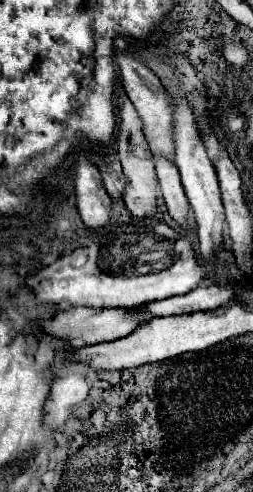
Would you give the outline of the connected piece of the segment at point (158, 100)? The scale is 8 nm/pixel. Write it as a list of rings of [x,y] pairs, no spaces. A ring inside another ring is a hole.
[[[119,54],[117,56],[119,68],[121,68],[121,78],[123,78],[123,86],[125,92],[129,96],[129,100],[133,102],[133,106],[137,108],[143,124],[145,124],[145,136],[149,142],[149,148],[155,156],[163,156],[169,162],[175,162],[175,136],[173,136],[173,110],[171,104],[167,102],[167,94],[159,82],[159,78],[141,62],[137,62],[131,56]]]

